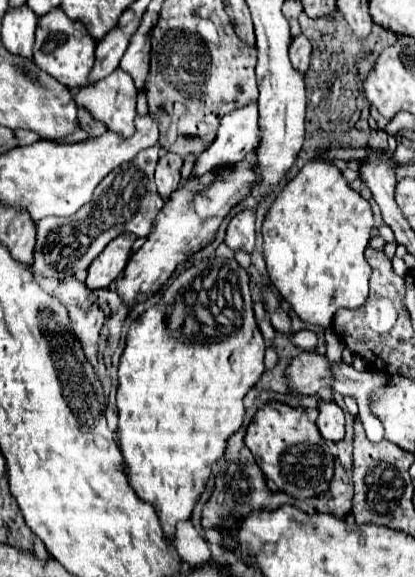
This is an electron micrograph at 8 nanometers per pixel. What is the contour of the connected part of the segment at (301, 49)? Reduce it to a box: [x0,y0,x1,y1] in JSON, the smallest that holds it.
[289,33,311,73]

